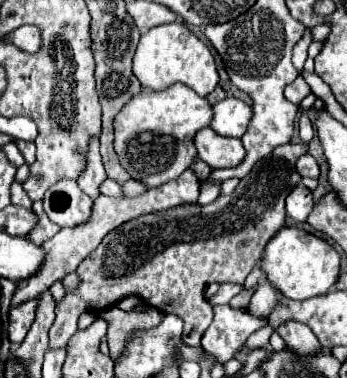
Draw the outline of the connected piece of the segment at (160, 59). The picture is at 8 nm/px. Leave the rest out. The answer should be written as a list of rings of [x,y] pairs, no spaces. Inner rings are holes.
[[[183,23],[159,25],[141,35],[133,57],[133,75],[145,89],[165,89],[173,83],[183,83],[201,97],[209,95],[219,83],[219,75],[209,47],[199,41]]]

